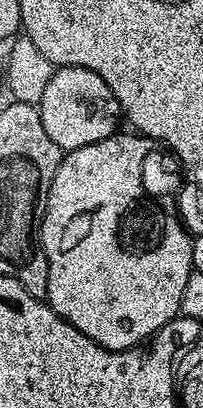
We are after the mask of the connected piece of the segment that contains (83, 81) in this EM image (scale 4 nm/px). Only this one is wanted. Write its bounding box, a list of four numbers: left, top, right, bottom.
[36,67,122,153]

